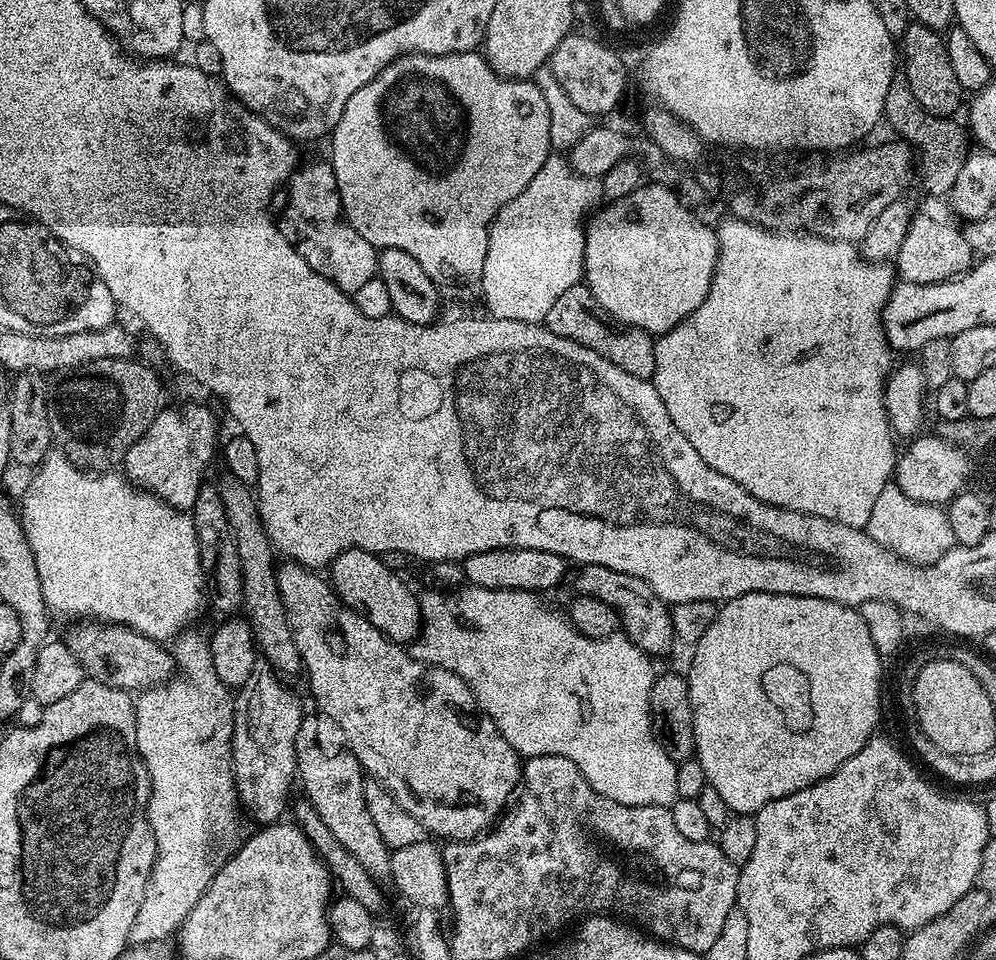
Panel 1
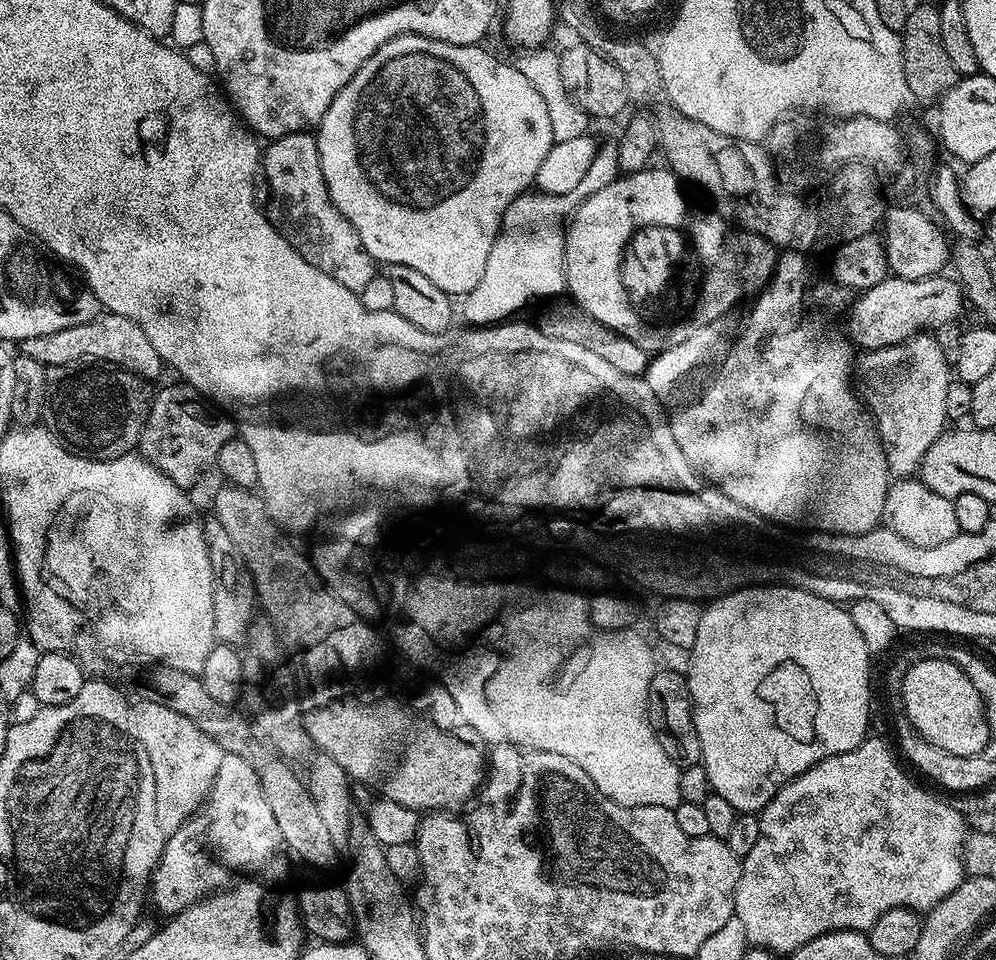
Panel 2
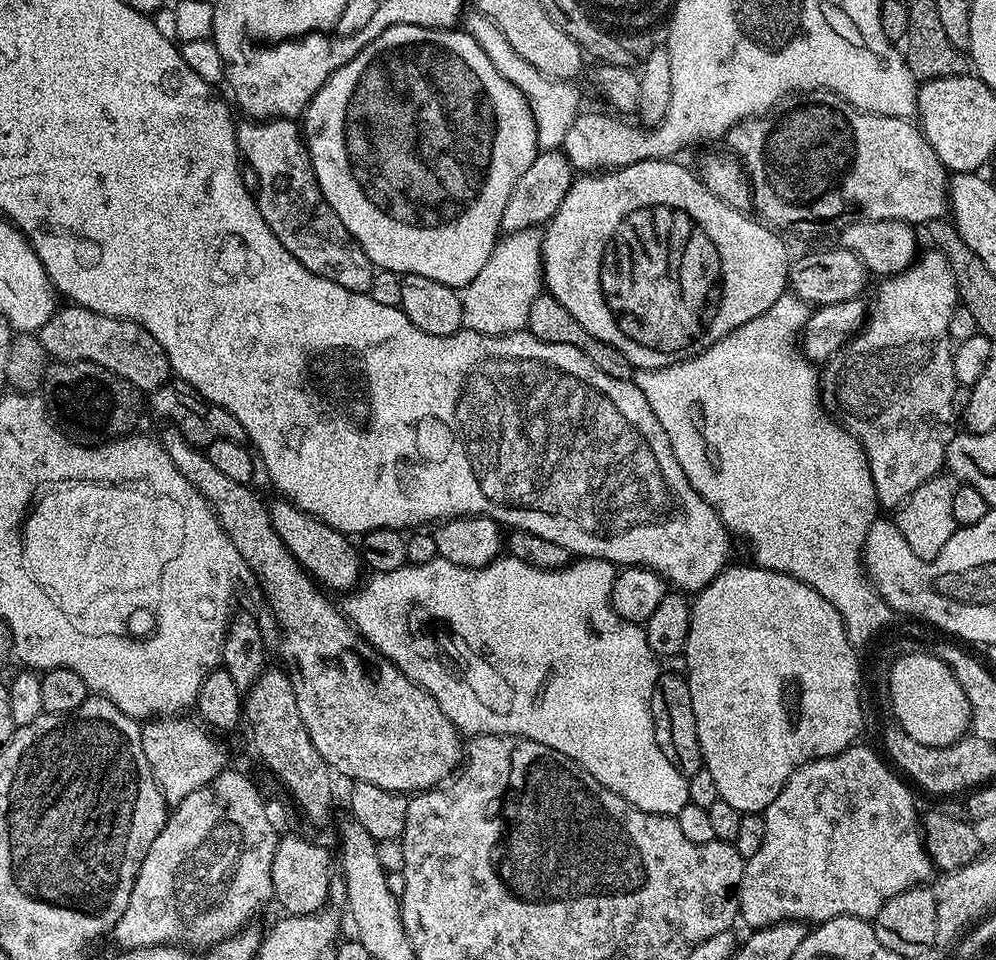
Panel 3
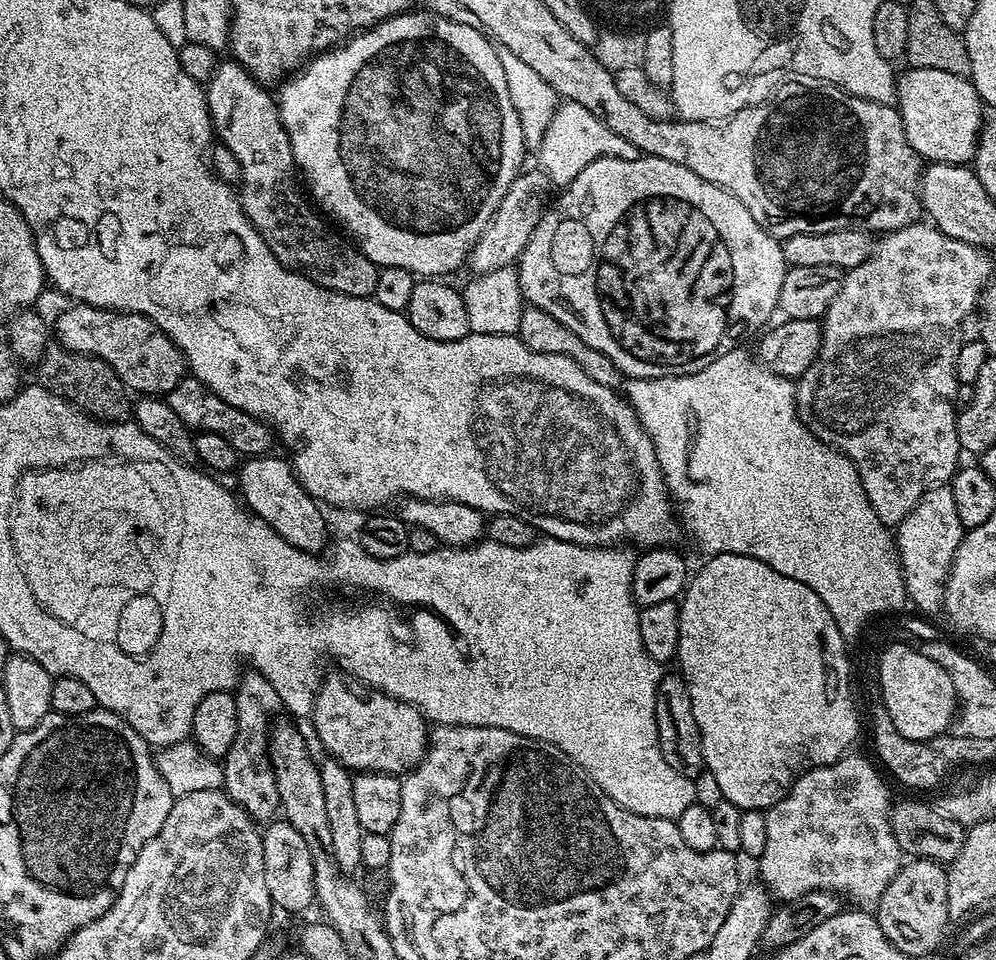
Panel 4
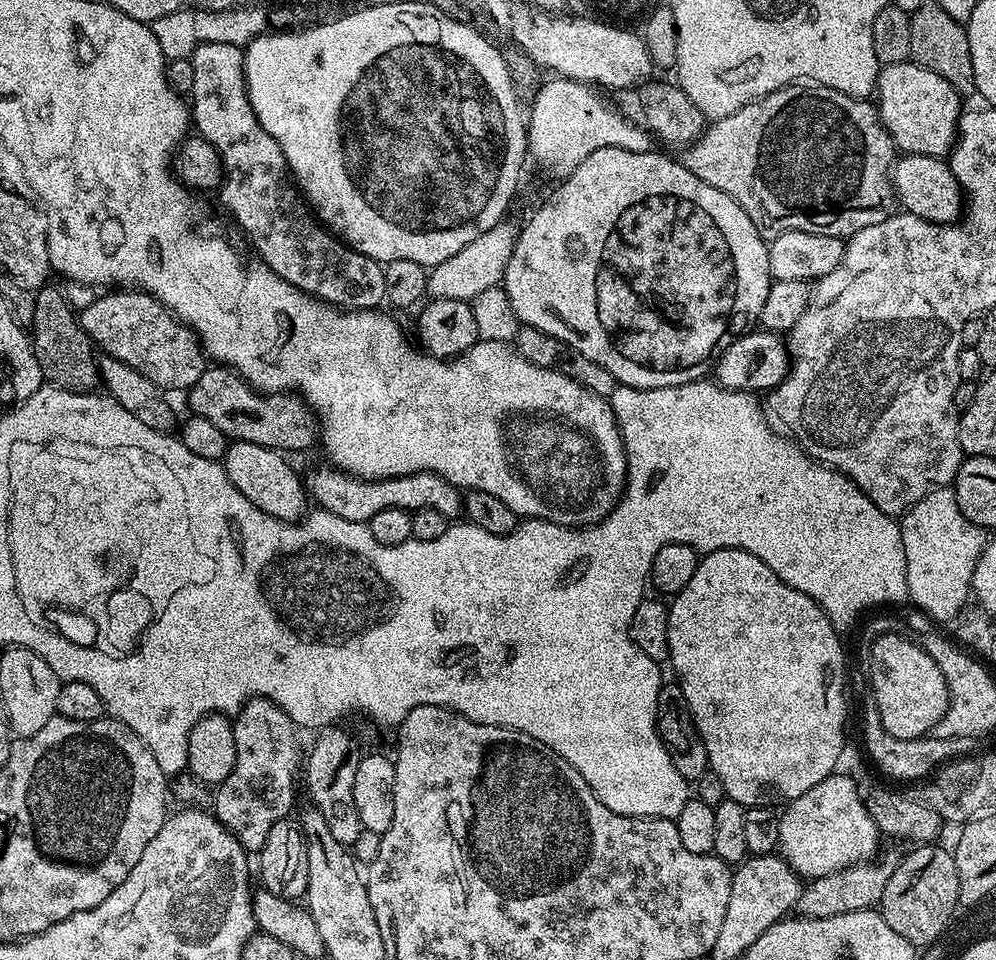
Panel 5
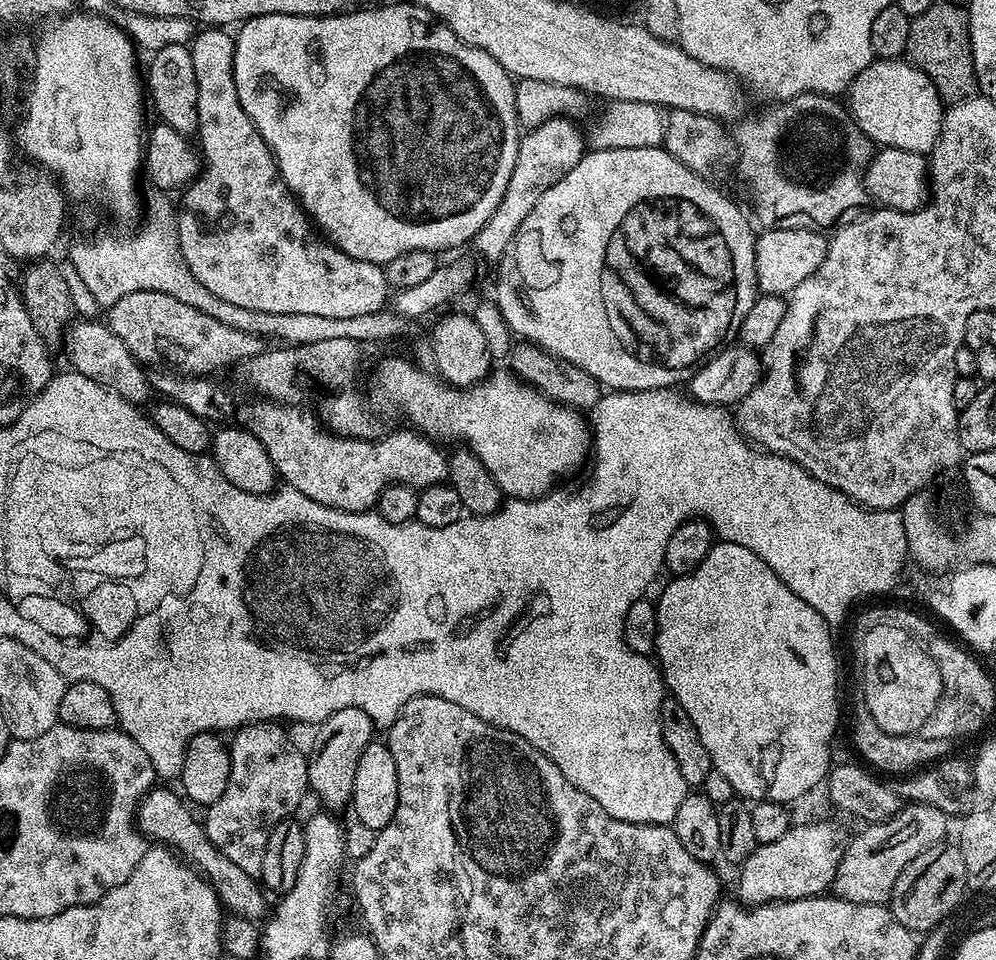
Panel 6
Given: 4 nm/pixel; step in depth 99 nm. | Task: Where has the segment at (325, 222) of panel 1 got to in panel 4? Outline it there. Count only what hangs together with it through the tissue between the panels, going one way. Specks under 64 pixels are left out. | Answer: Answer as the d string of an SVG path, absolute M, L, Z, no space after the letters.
M227 58L217 63L211 78L206 81L204 93L215 139L230 150L234 150L238 164L241 166L238 195L246 218L255 226L258 234L262 234L266 246L270 246L274 258L278 258L278 262L282 262L284 268L290 269L291 272L301 272L306 278L318 282L318 286L326 286L335 292L351 296L375 297L380 268L374 262L370 262L370 258L366 258L366 254L362 254L359 248L349 243L339 231L331 232L320 221L321 213L306 199L301 181L298 179L294 150L290 146L290 138L280 117L280 109L273 93L271 96L267 90L269 89L258 82L239 61Z

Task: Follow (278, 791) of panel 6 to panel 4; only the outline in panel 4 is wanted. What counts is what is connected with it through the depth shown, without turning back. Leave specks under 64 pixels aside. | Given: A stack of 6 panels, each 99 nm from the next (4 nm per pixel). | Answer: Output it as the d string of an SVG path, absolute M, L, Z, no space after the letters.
M248 670L241 675L234 695L238 706L238 731L234 734L234 746L230 746L230 750L222 758L223 791L238 806L242 806L242 810L246 810L246 814L253 820L268 822L281 811L278 782L274 780L274 770L268 753L268 734L282 712L278 690L274 690L274 686L266 682L261 672Z

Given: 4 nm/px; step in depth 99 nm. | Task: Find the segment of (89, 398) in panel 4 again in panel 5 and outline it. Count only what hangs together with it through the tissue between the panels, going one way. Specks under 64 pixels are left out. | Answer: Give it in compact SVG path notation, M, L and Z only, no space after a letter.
M44 286L35 293L34 318L30 325L34 358L38 358L38 366L42 370L45 381L65 388L71 392L90 392L100 384L100 365L91 338L82 330L77 309L68 305L68 300L56 288Z

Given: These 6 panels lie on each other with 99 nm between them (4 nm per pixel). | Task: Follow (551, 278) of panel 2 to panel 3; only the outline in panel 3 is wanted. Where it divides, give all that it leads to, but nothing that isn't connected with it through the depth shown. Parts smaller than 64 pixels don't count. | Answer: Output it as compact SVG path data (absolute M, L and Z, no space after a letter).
M527 228L521 232L509 232L497 240L490 258L486 258L486 266L482 266L482 274L474 278L462 292L463 327L470 332L505 336L511 332L523 332L528 327L530 318L530 302L538 298L544 283L544 259L540 253L542 236L535 228Z

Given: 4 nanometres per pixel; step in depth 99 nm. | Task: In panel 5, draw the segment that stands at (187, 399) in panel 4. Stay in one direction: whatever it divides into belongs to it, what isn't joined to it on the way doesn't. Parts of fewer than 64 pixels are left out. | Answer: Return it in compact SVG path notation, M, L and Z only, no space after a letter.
M227 366L205 367L202 378L198 378L198 382L194 382L194 386L187 389L186 396L189 406L192 407L191 415L214 422L214 426L218 426L218 430L222 430L222 434L226 434L229 441L254 442L258 446L274 448L285 454L292 454L292 451L300 452L303 448L310 447L315 440L317 443L318 428L314 423L314 413L299 395L261 394L251 388L235 370Z

